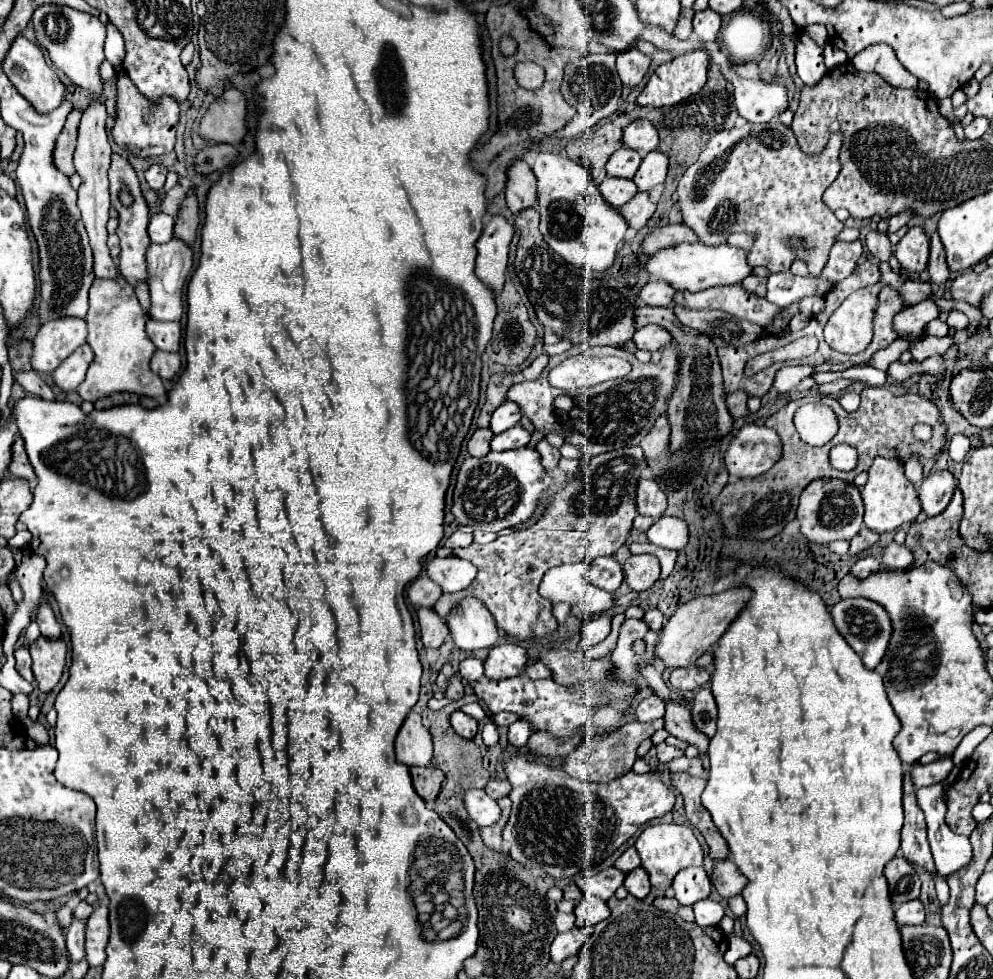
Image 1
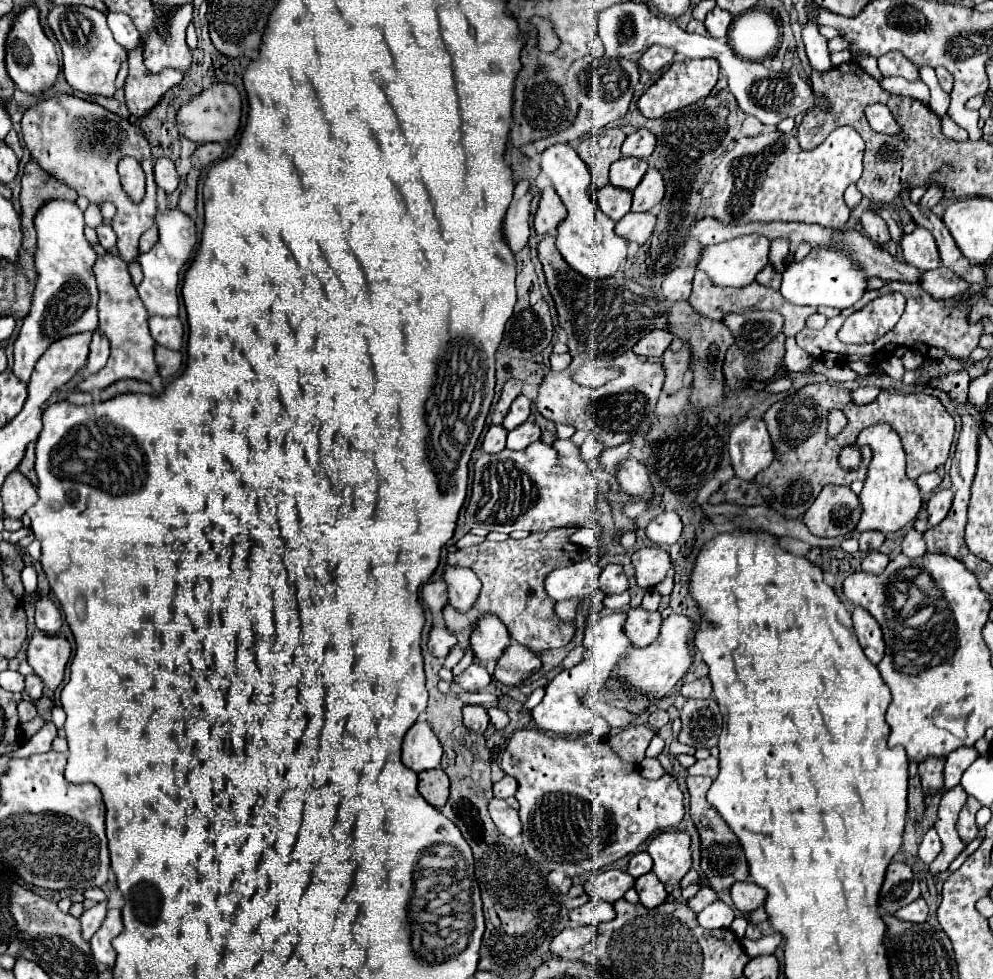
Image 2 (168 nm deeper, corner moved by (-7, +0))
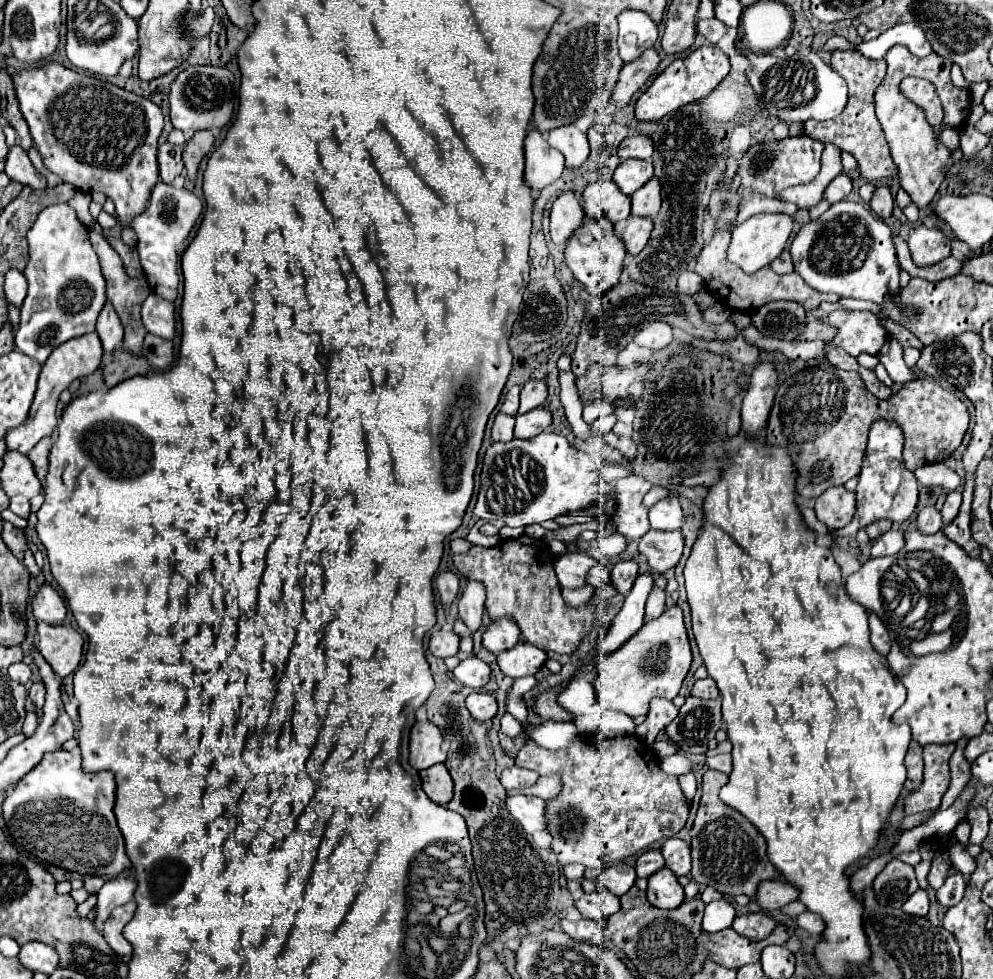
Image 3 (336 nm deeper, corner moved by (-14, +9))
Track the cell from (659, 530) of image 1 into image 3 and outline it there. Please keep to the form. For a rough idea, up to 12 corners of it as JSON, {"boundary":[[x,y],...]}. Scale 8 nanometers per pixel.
{"boundary":[[676,496],[650,508],[652,530],[680,530],[684,514]]}

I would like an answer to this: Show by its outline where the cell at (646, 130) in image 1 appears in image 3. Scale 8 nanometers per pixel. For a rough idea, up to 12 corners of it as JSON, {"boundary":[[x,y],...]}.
{"boundary":[[636,134],[622,140],[618,156],[646,160],[654,146],[650,138]]}

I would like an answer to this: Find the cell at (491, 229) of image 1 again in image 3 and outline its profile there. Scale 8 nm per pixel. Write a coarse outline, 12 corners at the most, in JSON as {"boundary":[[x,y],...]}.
{"boundary":[[526,134],[526,186],[536,198],[560,178],[564,158],[546,134]]}

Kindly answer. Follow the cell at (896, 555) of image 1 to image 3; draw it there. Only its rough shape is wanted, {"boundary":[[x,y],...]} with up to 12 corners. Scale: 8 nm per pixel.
{"boundary":[[924,508],[916,518],[916,528],[924,534],[940,530],[940,512]]}

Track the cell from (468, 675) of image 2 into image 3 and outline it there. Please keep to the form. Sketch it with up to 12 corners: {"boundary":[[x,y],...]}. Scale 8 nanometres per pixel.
{"boundary":[[470,656],[452,674],[470,688],[490,680],[490,666]]}

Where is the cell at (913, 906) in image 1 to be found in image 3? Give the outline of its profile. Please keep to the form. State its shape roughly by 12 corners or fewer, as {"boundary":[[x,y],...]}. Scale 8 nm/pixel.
{"boundary":[[918,890],[906,900],[902,910],[926,916],[930,908],[926,890]]}

